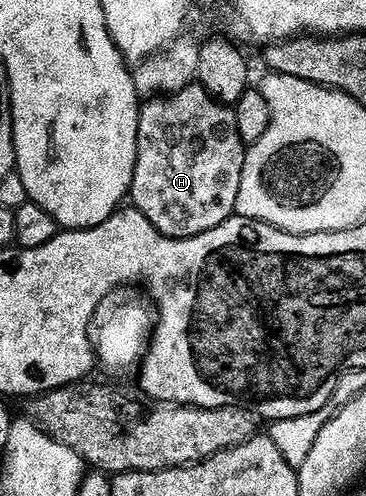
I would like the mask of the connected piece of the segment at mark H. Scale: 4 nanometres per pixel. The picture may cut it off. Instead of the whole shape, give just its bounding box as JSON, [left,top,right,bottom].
[131,83,247,239]

